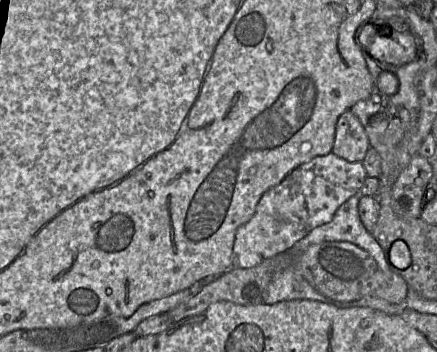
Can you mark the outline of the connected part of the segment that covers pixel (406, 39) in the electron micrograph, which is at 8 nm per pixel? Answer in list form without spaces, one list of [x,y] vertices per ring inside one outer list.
[[[368,21],[357,37],[362,49],[367,47],[366,54],[382,63],[402,66],[411,63],[417,54],[415,37],[410,29],[401,32],[389,24],[377,25],[374,29]]]

